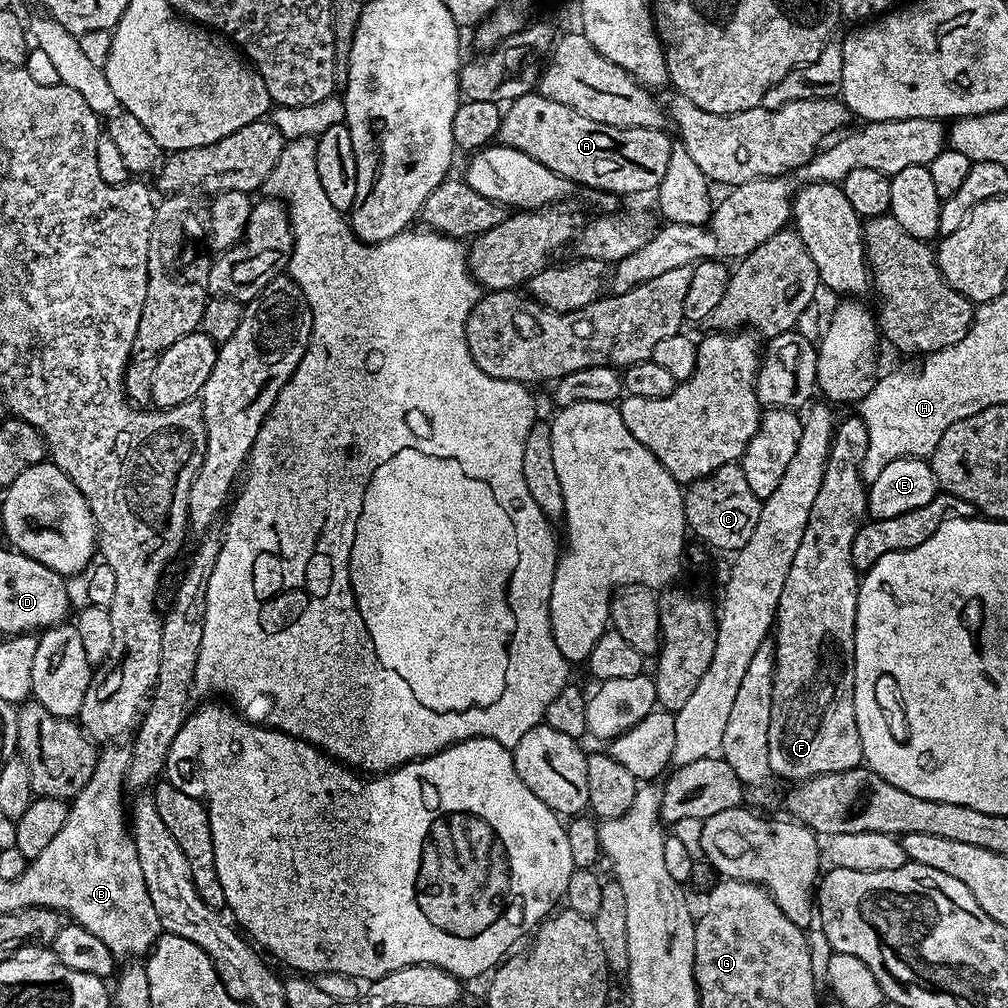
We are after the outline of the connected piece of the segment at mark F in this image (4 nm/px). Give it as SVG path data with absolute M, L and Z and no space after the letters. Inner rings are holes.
M852 414L844 422L835 427L832 450L828 455L828 465L822 478L822 486L818 490L818 498L814 498L814 506L810 506L810 518L806 522L806 530L802 534L802 542L794 553L794 566L790 566L790 574L786 574L786 586L782 586L782 598L778 598L776 623L774 625L774 643L776 646L776 673L774 674L774 698L770 706L770 770L772 776L788 780L787 782L803 782L831 772L845 772L851 768L861 767L864 755L862 742L858 738L858 722L854 718L854 630L856 629L856 607L860 593L860 580L852 564L852 547L854 534L858 534L860 525L868 516L868 489L866 481L860 474L860 467L866 458L868 431L859 415Z

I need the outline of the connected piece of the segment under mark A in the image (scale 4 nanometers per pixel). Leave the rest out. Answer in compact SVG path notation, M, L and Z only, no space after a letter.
M539 91L527 92L511 101L500 117L499 143L530 154L554 174L564 176L573 185L597 188L600 194L648 192L660 187L662 174L670 162L674 140L659 128L619 128L594 122L562 102L554 102Z

